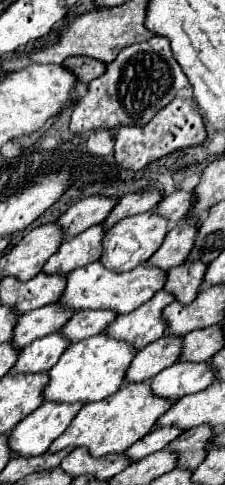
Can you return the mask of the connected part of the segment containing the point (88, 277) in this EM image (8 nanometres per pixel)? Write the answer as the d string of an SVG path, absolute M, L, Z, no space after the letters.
M95 261L85 267L79 267L67 275L67 287L65 287L63 295L59 297L57 305L65 307L73 313L87 311L87 309L109 309L115 313L131 313L133 309L137 309L139 305L149 301L159 289L163 289L165 277L167 277L165 271L161 271L157 267L149 269L147 263L135 267L129 273L111 273L99 261Z

